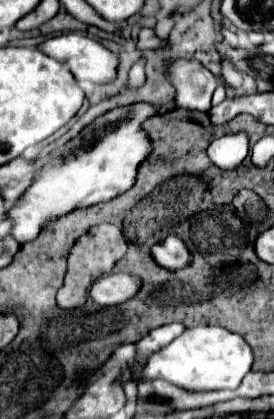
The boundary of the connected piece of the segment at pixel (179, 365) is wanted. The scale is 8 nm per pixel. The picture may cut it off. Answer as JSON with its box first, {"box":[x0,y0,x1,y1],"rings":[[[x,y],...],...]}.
{"box":[138,326,252,390],"rings":[[[196,326],[184,330],[176,340],[172,340],[168,346],[160,348],[158,352],[150,354],[146,358],[146,366],[138,372],[138,380],[166,380],[176,386],[182,386],[186,390],[224,390],[224,388],[238,388],[242,378],[252,370],[252,348],[248,342],[222,326]]]}

